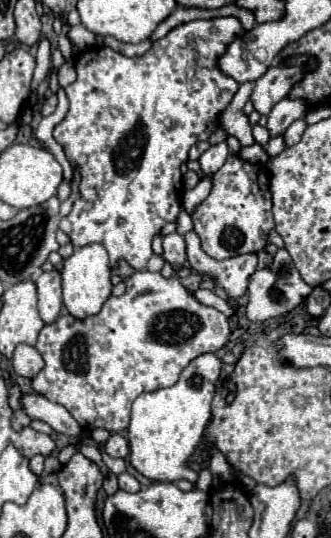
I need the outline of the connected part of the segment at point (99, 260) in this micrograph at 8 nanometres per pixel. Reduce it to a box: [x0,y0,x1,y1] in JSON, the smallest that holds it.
[62,244,112,320]

